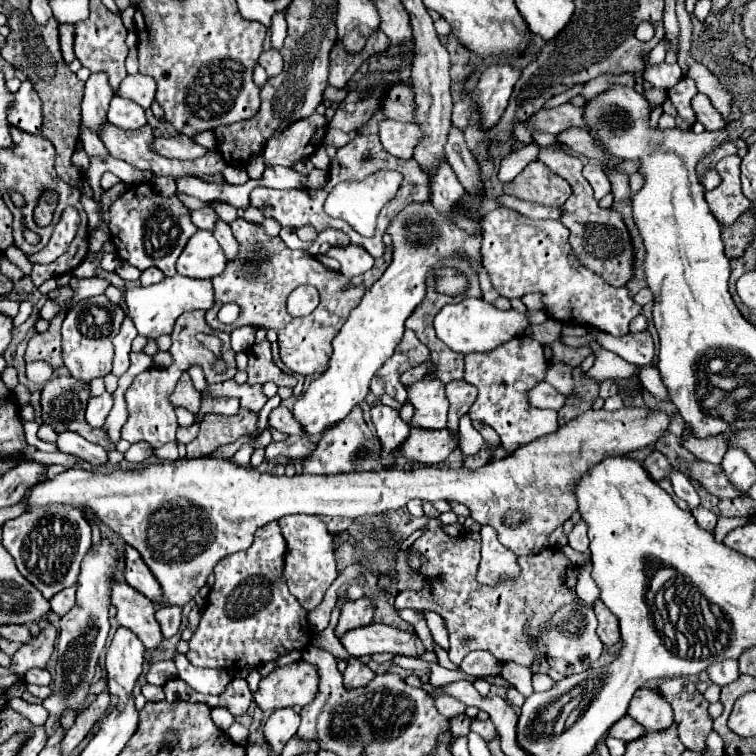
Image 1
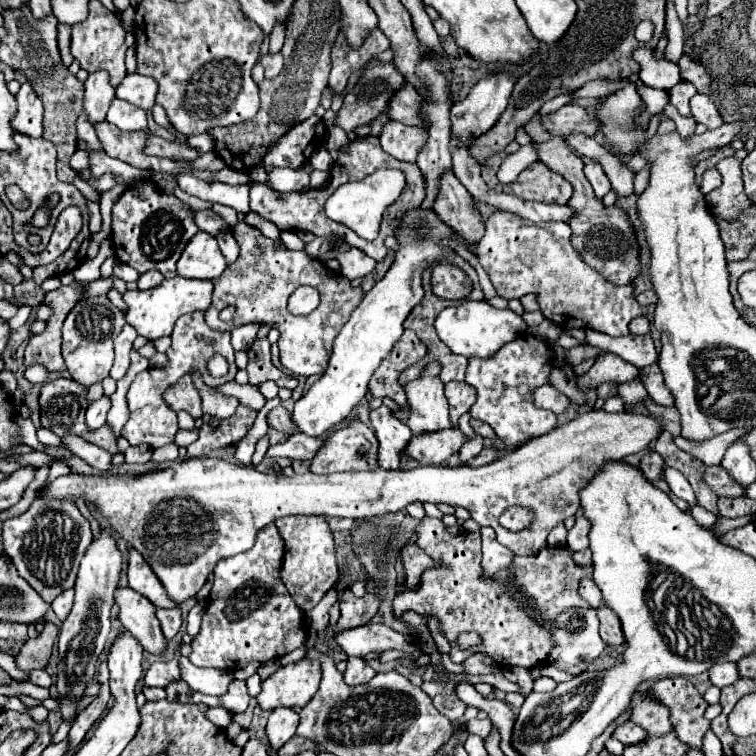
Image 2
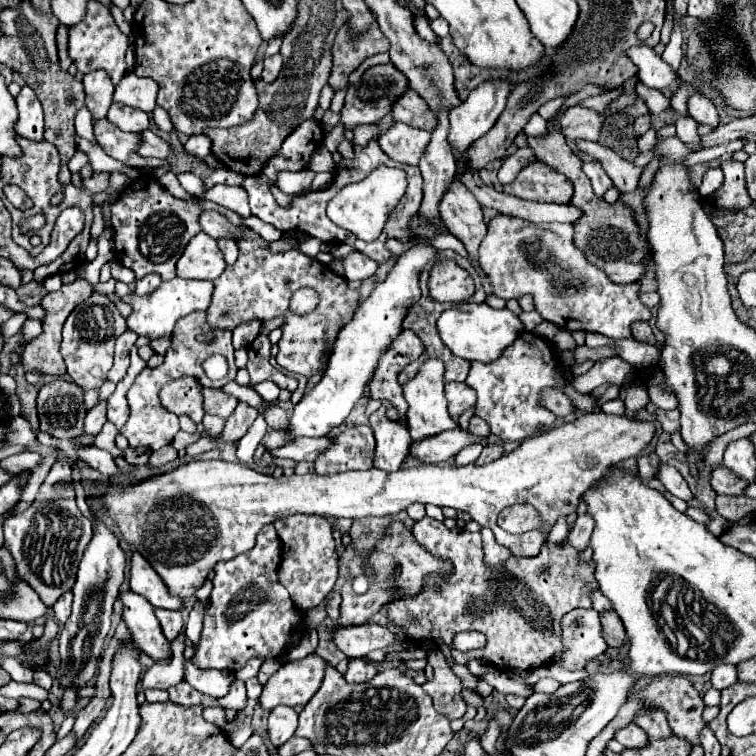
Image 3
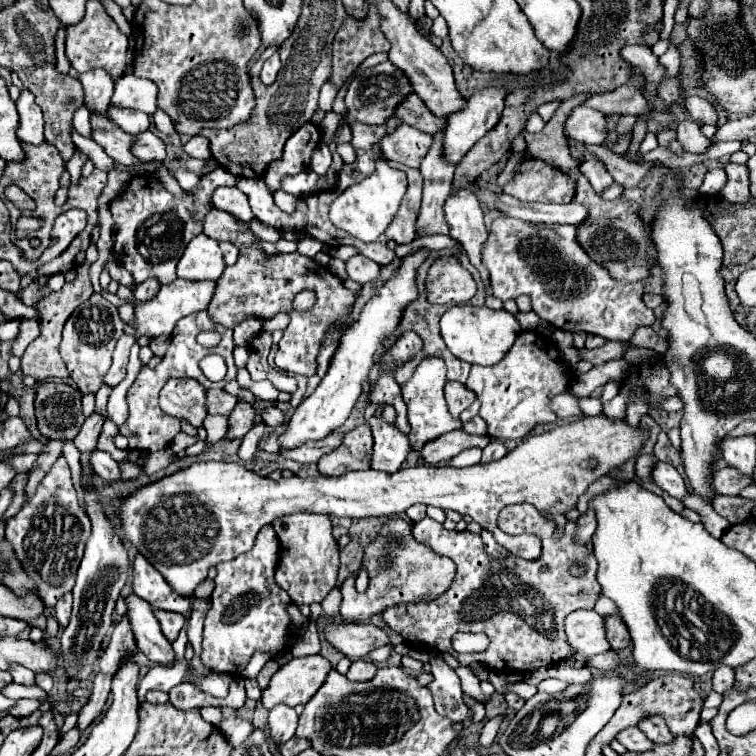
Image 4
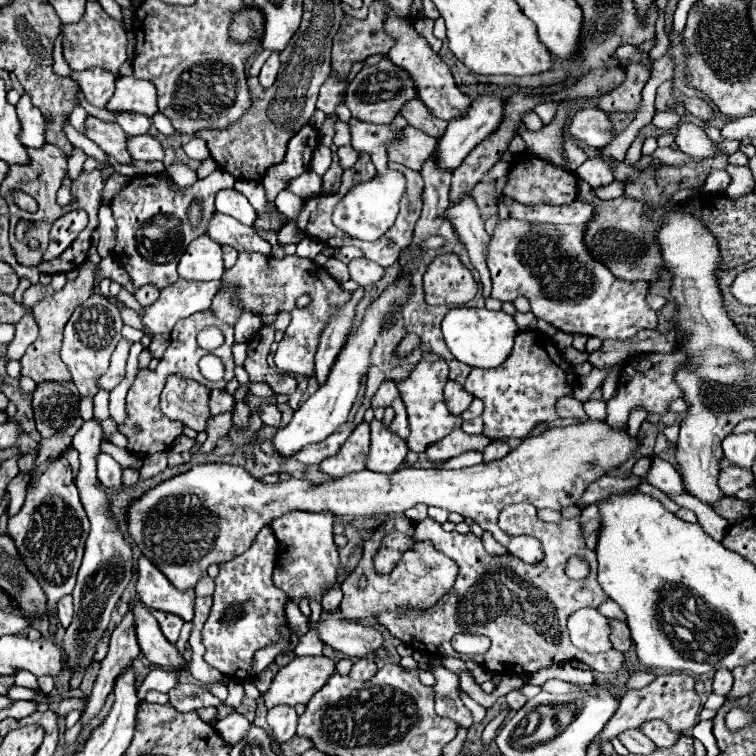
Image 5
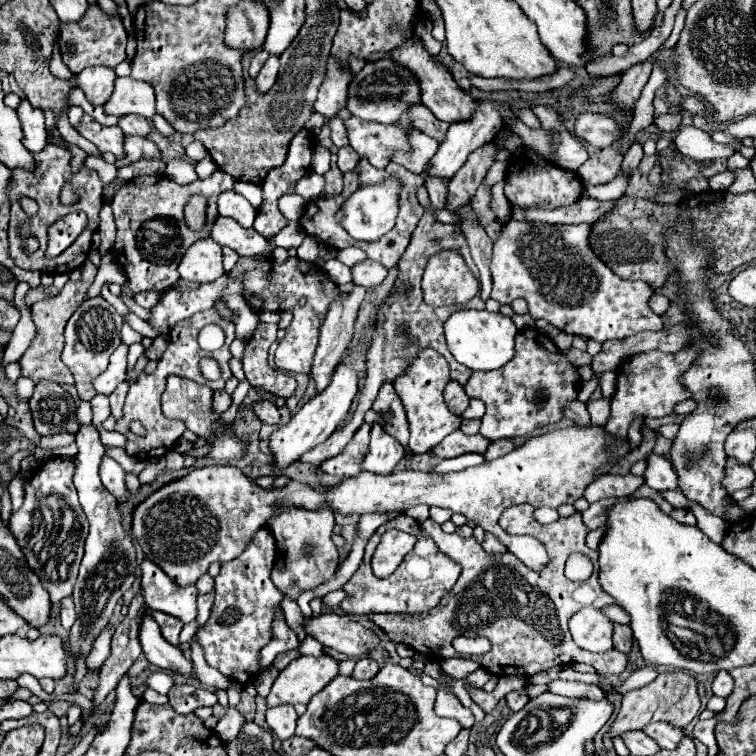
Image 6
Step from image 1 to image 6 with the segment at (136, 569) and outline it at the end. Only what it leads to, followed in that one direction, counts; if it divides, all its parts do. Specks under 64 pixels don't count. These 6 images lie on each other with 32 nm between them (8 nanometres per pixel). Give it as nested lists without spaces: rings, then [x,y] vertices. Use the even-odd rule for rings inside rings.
[[[150,560],[142,562],[140,590],[144,594],[148,608],[152,610],[176,616],[184,624],[192,622],[198,616],[196,586],[194,584],[186,588],[176,586],[174,580],[170,580],[170,576],[166,576],[166,572],[162,572],[162,568],[158,568]]]

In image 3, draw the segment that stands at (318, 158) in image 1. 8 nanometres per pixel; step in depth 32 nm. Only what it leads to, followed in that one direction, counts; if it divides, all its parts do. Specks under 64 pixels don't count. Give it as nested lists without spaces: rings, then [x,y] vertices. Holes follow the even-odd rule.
[[[320,146],[316,152],[314,152],[314,156],[312,156],[312,160],[310,160],[310,170],[314,170],[314,172],[328,172],[330,168],[332,168],[332,154],[328,152],[328,148],[326,146]]]

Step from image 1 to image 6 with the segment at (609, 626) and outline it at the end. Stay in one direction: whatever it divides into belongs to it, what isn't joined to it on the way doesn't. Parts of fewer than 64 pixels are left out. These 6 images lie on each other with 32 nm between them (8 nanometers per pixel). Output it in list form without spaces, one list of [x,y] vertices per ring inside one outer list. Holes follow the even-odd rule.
[[[616,624],[614,626],[614,648],[620,650],[620,652],[624,652],[624,654],[628,654],[632,650],[632,642],[634,642],[632,628]]]

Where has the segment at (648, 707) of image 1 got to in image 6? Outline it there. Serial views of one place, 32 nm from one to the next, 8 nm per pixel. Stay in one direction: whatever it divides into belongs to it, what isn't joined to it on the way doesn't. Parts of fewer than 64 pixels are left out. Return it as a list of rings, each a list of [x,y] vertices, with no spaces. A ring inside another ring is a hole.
[[[666,722],[648,724],[648,726],[644,728],[644,732],[646,732],[648,736],[652,736],[652,738],[654,738],[662,748],[666,748],[666,750],[678,748],[678,744],[682,742],[682,738],[686,736],[682,728],[674,728],[674,726],[670,726],[670,724],[666,724]]]

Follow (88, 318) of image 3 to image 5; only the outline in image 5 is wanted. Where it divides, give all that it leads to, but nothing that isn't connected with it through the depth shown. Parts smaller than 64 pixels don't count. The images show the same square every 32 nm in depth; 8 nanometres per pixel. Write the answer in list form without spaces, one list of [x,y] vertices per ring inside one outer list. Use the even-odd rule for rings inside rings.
[[[102,294],[90,296],[70,316],[70,320],[68,320],[66,328],[64,328],[62,362],[72,372],[72,378],[74,378],[74,384],[78,388],[80,398],[86,398],[86,396],[92,398],[92,396],[96,396],[96,392],[98,392],[96,382],[106,372],[106,368],[110,364],[110,356],[112,356],[118,340],[122,338],[122,334],[120,334],[122,326],[124,326],[124,322],[120,318],[118,308],[112,302],[108,302]]]

